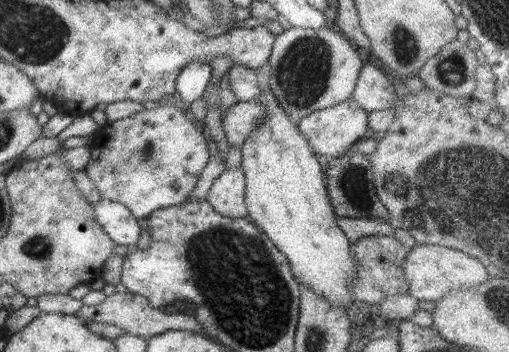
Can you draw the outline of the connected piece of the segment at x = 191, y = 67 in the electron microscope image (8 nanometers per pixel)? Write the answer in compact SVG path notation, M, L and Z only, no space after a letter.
M191 61L185 65L180 73L175 77L175 93L179 95L181 101L191 103L195 99L200 99L203 91L210 83L211 77L209 64Z

